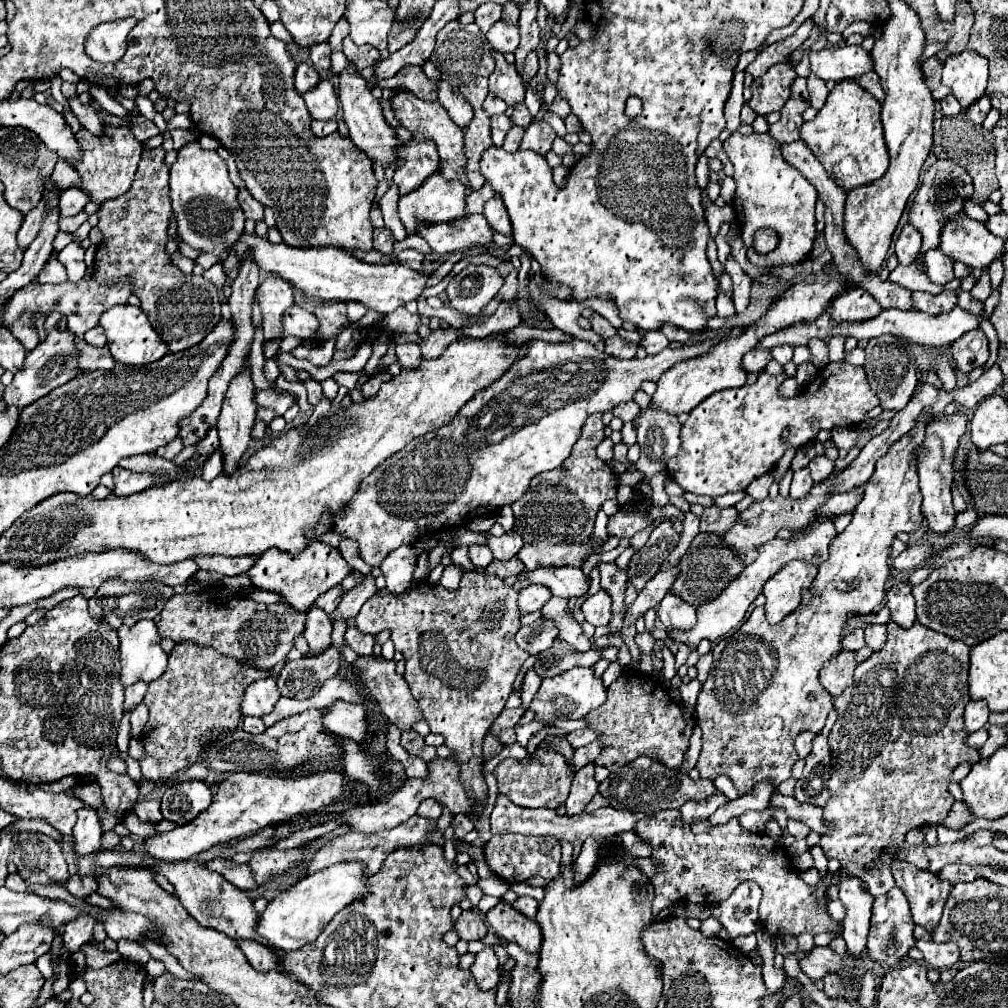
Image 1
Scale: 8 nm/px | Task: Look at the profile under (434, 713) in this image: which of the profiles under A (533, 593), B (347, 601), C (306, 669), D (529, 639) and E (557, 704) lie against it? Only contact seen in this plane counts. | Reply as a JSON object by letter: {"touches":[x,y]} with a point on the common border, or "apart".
{"A":{"touches":[517,603]},"B":{"touches":[363,604]},"C":"apart","D":{"touches":[518,644]},"E":"apart"}

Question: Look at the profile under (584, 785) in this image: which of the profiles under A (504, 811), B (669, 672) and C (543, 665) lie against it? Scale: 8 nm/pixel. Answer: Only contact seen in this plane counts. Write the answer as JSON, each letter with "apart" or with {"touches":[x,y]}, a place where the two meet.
{"A":{"touches":[575,815]},"B":"apart","C":"apart"}

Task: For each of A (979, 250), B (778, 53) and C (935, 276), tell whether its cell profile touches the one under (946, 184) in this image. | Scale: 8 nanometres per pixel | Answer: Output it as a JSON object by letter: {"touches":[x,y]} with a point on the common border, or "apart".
{"A":{"touches":[944,224]},"B":"apart","C":{"touches":[925,253]}}

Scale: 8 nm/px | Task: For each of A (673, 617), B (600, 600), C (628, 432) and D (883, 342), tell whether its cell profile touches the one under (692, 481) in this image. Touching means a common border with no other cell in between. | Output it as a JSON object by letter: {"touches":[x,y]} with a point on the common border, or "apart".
{"A":"apart","B":"apart","C":"apart","D":{"touches":[870,386]}}

